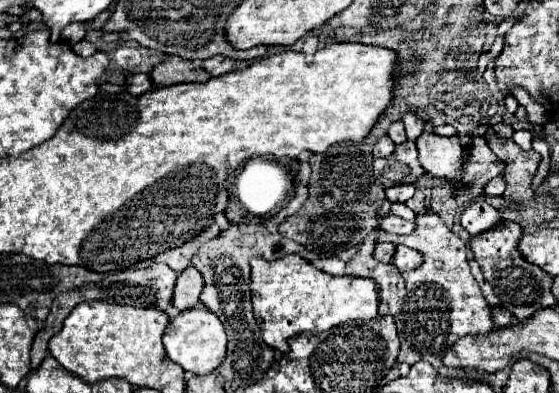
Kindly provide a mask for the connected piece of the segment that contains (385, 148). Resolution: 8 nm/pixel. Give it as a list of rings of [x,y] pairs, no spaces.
[[[382,135],[378,139],[378,143],[372,147],[374,157],[390,157],[392,151],[394,151],[394,143],[392,143],[392,139],[388,135]]]

